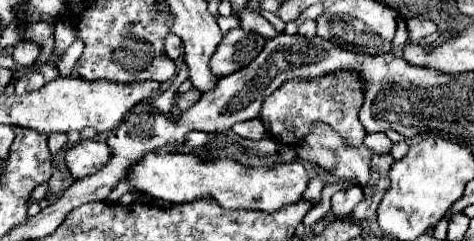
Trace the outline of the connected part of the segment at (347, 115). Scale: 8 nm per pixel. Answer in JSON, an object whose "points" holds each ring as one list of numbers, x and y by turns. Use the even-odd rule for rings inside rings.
{"points":[[335,73,331,77,319,77,315,81,285,81,271,97,263,101,259,119,271,137,283,145,299,145,317,123,325,123,333,127,347,145,359,147,365,139,363,127,357,119,359,105,363,103,361,87,363,83,355,73]]}

